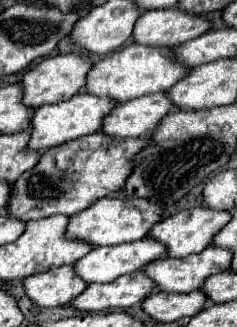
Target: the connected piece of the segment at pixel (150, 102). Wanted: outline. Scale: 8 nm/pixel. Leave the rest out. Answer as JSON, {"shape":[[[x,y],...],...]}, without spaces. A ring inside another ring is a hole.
{"shape":[[[153,93],[139,99],[131,99],[125,105],[119,103],[111,115],[103,121],[103,133],[113,137],[141,137],[157,129],[159,119],[163,119],[175,105],[171,105],[165,93]]]}

